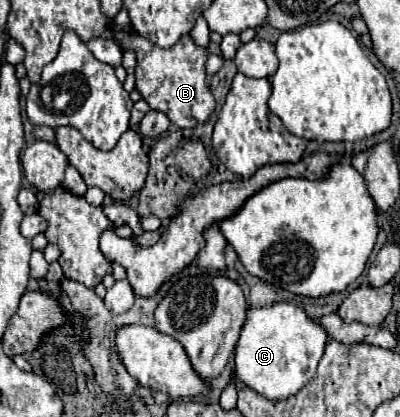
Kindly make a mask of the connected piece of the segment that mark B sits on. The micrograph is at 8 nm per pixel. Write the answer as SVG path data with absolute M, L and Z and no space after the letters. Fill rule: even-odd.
M113 29L113 39L123 51L133 49L137 53L135 87L141 91L143 99L151 105L151 109L167 113L171 123L179 129L189 129L209 119L209 115L215 109L215 99L209 91L205 73L207 49L195 45L195 41L189 35L183 35L169 49L157 47L151 41L147 41L147 37L141 37L137 33L123 33L115 29Z

